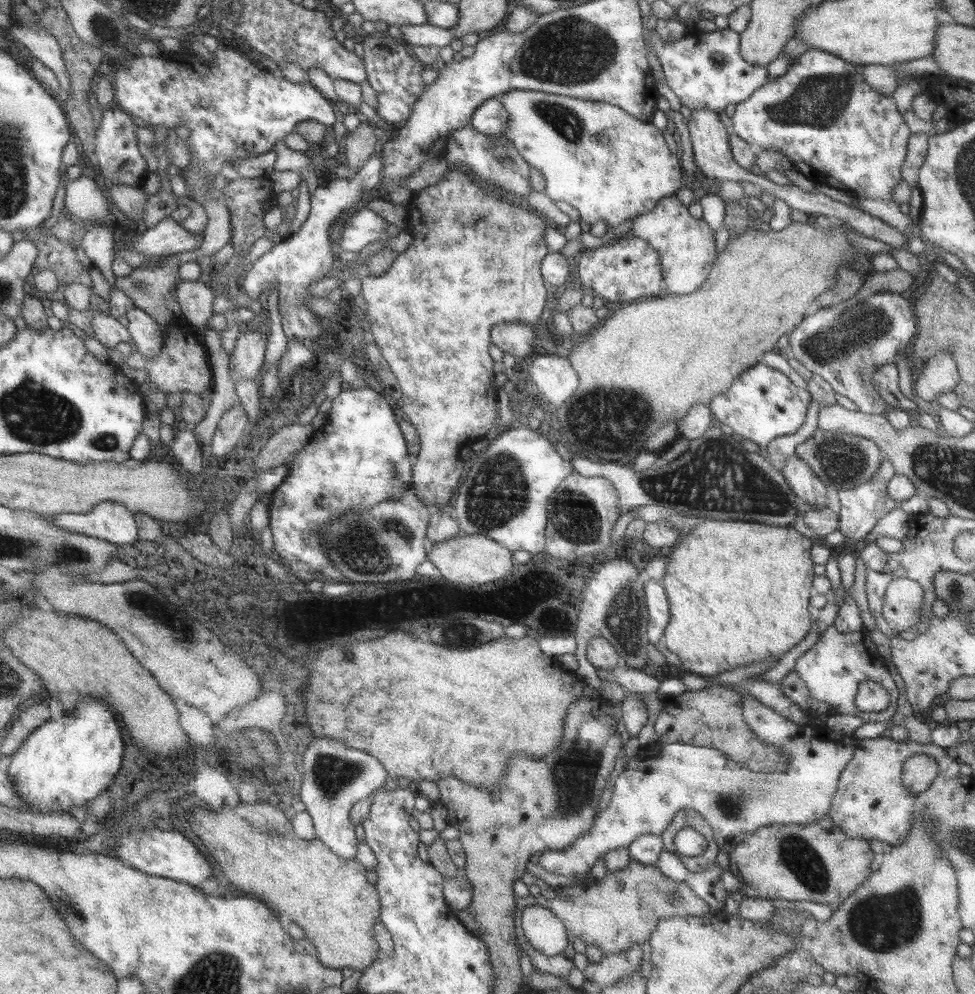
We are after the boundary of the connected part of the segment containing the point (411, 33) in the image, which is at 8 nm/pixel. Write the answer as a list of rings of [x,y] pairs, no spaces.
[[[427,22],[418,25],[398,26],[402,41],[407,45],[447,46],[453,39],[450,29],[433,26]]]

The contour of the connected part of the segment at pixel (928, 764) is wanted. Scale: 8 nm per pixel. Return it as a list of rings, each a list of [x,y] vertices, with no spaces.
[[[913,754],[903,761],[900,768],[900,782],[909,793],[919,794],[934,780],[938,773],[938,764],[924,754]]]

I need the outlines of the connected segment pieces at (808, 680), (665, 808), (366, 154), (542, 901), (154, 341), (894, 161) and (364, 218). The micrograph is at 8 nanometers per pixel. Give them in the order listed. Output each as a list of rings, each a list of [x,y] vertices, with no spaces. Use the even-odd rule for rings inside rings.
[[[827,626],[822,633],[819,640],[811,648],[796,658],[793,669],[807,685],[809,692],[812,694],[811,698],[831,706],[833,714],[859,716],[864,722],[886,723],[895,714],[898,690],[887,671],[885,660],[881,660],[881,655],[877,654],[876,645],[871,642],[866,629],[862,627],[857,632],[841,634],[833,626]],[[866,679],[881,684],[889,694],[889,704],[882,712],[859,712],[853,704],[859,682]]]
[[[751,695],[741,697],[742,715],[749,730],[765,744],[770,744],[784,752],[787,756],[786,769],[771,772],[753,772],[743,765],[731,762],[721,752],[706,746],[693,746],[681,742],[661,744],[661,748],[651,756],[645,752],[637,762],[627,761],[623,771],[614,781],[613,792],[608,805],[596,813],[592,827],[582,834],[571,847],[565,850],[547,850],[539,855],[538,863],[553,874],[573,876],[577,873],[587,873],[593,862],[603,856],[607,851],[625,848],[641,834],[660,834],[671,822],[672,816],[683,809],[696,810],[711,827],[717,849],[723,850],[735,847],[741,840],[747,838],[755,829],[773,824],[811,824],[828,816],[831,799],[838,785],[838,778],[844,766],[851,760],[854,745],[850,741],[823,740],[817,737],[817,730],[812,730],[808,724],[797,725],[783,718],[760,704]]]
[[[360,123],[345,138],[346,164],[357,172],[375,150],[374,126],[371,123]]]
[[[631,857],[630,862],[627,863],[625,868],[606,872],[599,884],[582,886],[575,882],[572,885],[565,885],[562,888],[556,889],[556,895],[551,899],[544,898],[542,895],[537,897],[529,895],[525,898],[515,897],[514,935],[518,954],[520,954],[521,950],[524,954],[527,954],[534,968],[542,973],[567,978],[569,970],[574,968],[573,961],[570,960],[575,953],[572,947],[573,938],[581,938],[585,945],[592,944],[599,948],[604,954],[619,954],[627,950],[632,944],[639,945],[643,942],[647,942],[661,919],[675,916],[699,917],[710,911],[710,906],[702,898],[699,898],[685,882],[674,883],[670,878],[664,877],[656,866],[638,863]],[[533,906],[541,906],[549,909],[560,921],[562,921],[563,926],[566,928],[567,937],[567,944],[562,954],[553,956],[541,954],[534,950],[524,938],[522,928],[520,927],[522,910],[525,907]]]
[[[131,307],[125,317],[125,326],[133,339],[133,344],[137,347],[136,351],[144,358],[155,358],[164,343],[159,324],[146,312],[135,307]]]
[[[807,49],[803,54],[794,57],[794,61],[788,66],[787,71],[781,74],[775,80],[765,82],[763,86],[755,90],[747,101],[739,102],[735,105],[735,112],[729,119],[731,122],[730,130],[739,138],[749,145],[754,150],[771,148],[777,153],[787,157],[793,168],[803,174],[805,178],[812,181],[814,184],[822,184],[836,188],[837,190],[845,191],[854,196],[866,196],[867,198],[878,198],[879,200],[892,200],[891,192],[895,188],[895,184],[899,184],[901,180],[900,168],[907,153],[907,140],[910,137],[910,130],[905,126],[904,118],[901,117],[900,110],[890,97],[879,94],[875,90],[871,90],[867,83],[863,82],[858,66],[848,63],[845,59],[839,58],[834,54],[829,54],[813,49]]]
[[[360,205],[340,233],[340,248],[343,251],[359,252],[369,242],[375,242],[387,228],[387,222],[373,210]]]

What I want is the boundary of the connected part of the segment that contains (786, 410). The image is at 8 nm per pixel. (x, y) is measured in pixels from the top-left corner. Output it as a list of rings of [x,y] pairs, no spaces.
[[[760,361],[741,372],[733,380],[731,386],[723,391],[723,394],[717,394],[709,401],[708,407],[721,427],[754,442],[759,449],[765,449],[771,440],[778,436],[793,434],[805,422],[806,408],[811,399],[809,391],[797,389],[785,374],[769,368],[764,362]]]

